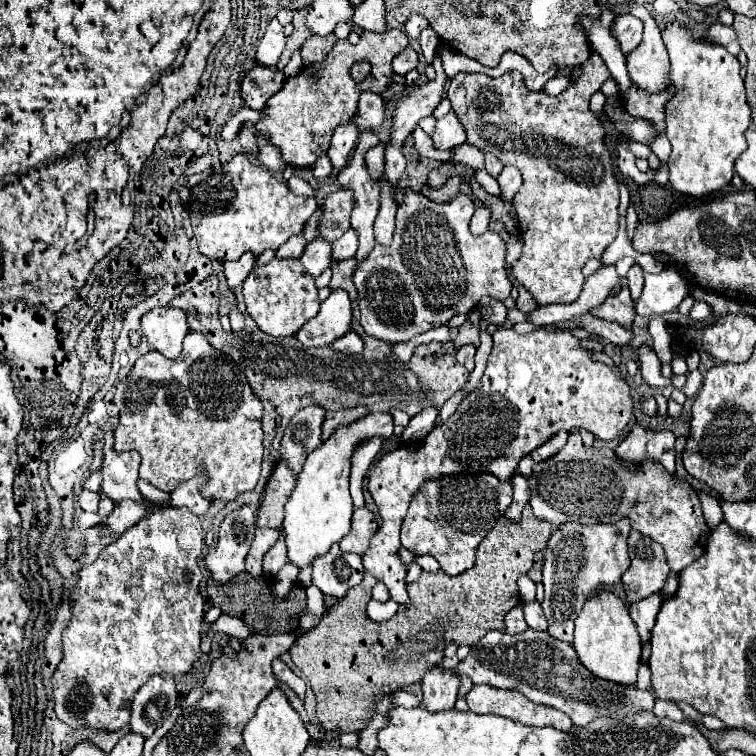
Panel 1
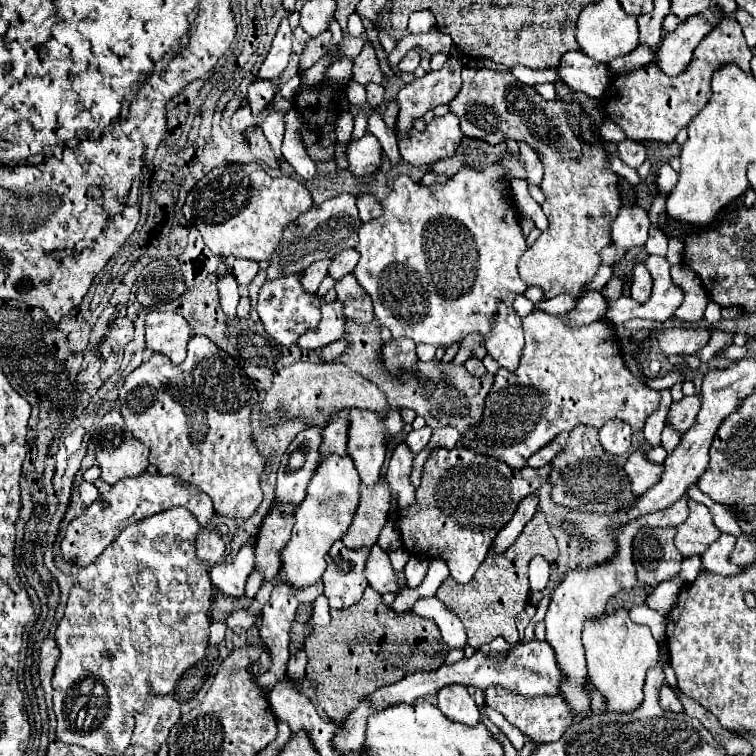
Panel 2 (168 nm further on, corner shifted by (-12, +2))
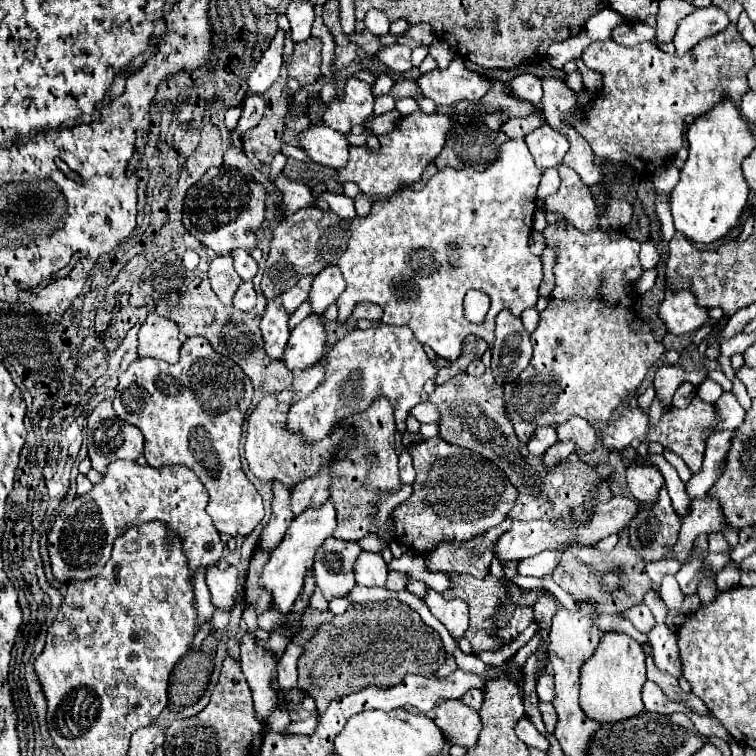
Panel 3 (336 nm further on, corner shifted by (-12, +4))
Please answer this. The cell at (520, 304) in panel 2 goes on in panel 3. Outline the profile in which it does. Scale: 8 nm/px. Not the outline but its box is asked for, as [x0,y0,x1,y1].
[520,308,538,332]

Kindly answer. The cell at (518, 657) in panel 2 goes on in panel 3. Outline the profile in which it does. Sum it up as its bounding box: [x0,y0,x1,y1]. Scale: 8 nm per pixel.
[536,670,554,702]

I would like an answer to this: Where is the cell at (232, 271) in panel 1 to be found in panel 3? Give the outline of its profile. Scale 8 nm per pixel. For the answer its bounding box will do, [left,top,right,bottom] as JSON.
[232,250,258,282]

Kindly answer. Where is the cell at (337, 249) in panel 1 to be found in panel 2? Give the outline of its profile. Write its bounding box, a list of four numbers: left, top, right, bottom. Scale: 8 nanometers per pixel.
[328,248,358,282]

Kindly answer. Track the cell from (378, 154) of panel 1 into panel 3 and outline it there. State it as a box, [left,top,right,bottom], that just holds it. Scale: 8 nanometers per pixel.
[298,126,352,170]

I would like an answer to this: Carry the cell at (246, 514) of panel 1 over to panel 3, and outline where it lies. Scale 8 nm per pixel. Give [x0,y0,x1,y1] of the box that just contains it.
[206,566,238,608]

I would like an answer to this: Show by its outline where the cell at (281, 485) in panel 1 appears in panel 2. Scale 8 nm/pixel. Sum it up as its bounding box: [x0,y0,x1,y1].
[256,506,294,582]

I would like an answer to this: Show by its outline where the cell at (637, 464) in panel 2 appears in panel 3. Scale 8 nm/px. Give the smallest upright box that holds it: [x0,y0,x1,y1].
[626,466,664,502]

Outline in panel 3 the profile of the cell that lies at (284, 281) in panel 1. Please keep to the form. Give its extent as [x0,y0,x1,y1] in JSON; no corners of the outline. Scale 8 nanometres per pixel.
[260,296,290,358]

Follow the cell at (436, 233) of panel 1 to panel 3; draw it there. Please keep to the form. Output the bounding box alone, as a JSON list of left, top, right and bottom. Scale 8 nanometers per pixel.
[336,138,542,360]

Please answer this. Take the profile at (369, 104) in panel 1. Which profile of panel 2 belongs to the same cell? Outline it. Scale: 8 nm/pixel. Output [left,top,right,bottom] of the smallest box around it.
[366,84,384,110]

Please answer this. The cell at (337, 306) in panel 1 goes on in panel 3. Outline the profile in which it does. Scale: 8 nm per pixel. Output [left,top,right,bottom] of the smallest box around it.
[284,312,326,370]

